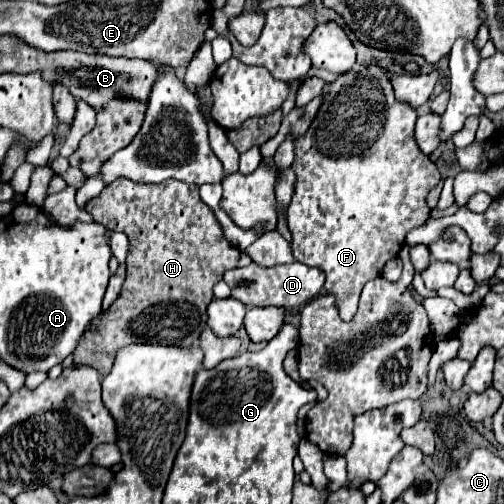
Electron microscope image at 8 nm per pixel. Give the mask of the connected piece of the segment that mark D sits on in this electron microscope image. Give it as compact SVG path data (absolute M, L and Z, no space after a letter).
M251 263L247 267L237 267L223 273L223 281L231 287L231 293L235 299L243 301L247 307L285 307L295 309L307 305L313 297L317 297L323 291L325 283L325 271L319 267L309 267L303 263L283 263L275 267L261 267L257 263Z

